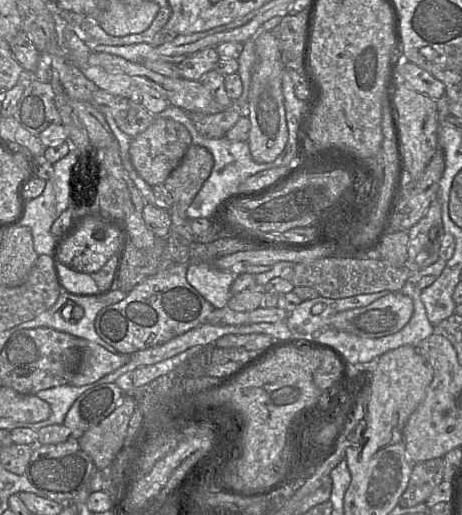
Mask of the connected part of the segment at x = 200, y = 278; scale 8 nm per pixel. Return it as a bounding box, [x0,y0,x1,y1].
[186,263,238,309]

